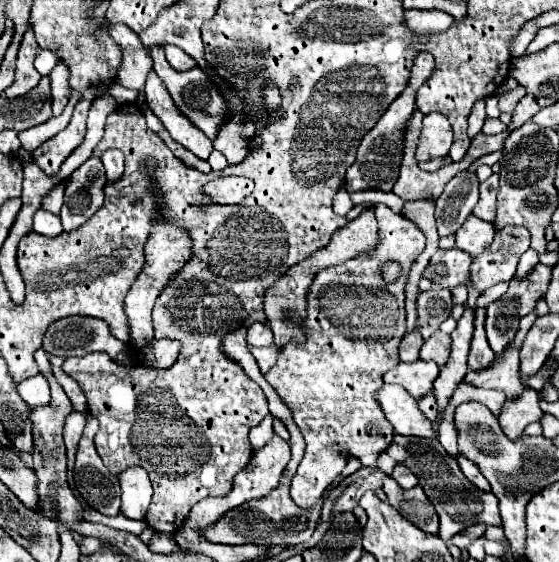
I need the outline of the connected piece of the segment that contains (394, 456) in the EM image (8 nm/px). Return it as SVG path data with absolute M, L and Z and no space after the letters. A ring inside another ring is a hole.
M395 435L393 443L379 455L377 467L391 475L393 467L397 463L407 465L419 479L419 485L423 487L425 495L431 499L435 505L435 511L441 521L439 537L449 543L453 535L465 529L465 525L475 525L475 523L487 523L487 511L489 511L489 525L501 525L499 517L499 507L497 499L493 493L483 493L479 491L459 469L457 457L449 455L443 445L437 439L415 439L415 437L403 437Z

